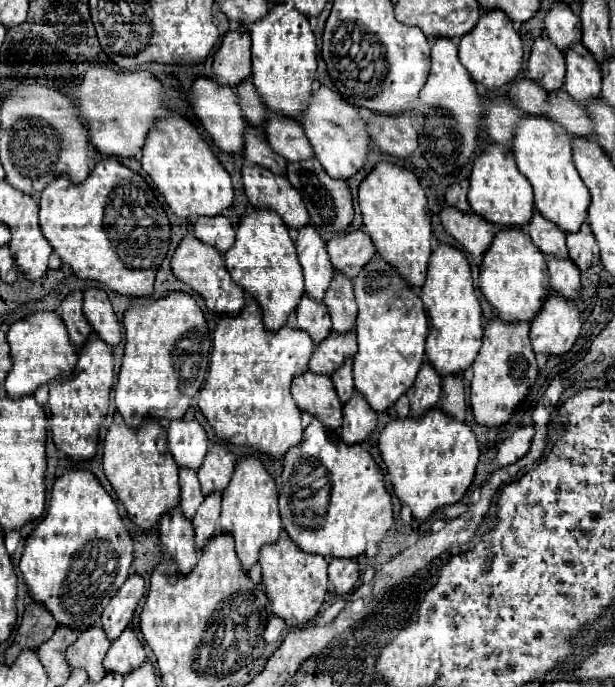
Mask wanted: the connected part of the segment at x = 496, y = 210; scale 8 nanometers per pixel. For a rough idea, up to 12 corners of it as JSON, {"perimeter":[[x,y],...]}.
{"perimeter":[[499,144],[475,158],[469,204],[495,226],[533,218],[533,188]]}

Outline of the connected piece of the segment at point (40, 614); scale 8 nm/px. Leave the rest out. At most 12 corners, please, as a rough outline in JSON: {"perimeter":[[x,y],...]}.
{"perimeter":[[41,604],[25,608],[5,664],[25,648],[37,650],[57,630]]}

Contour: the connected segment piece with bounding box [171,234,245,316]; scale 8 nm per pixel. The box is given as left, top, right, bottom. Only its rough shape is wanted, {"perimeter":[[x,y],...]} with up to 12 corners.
{"perimeter":[[187,234],[171,270],[211,314],[237,316],[245,292],[215,248]]}

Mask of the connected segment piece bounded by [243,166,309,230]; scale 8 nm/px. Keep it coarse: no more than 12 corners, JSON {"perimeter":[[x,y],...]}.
{"perimeter":[[243,168],[247,200],[277,212],[287,228],[309,224],[305,204],[285,176]]}

